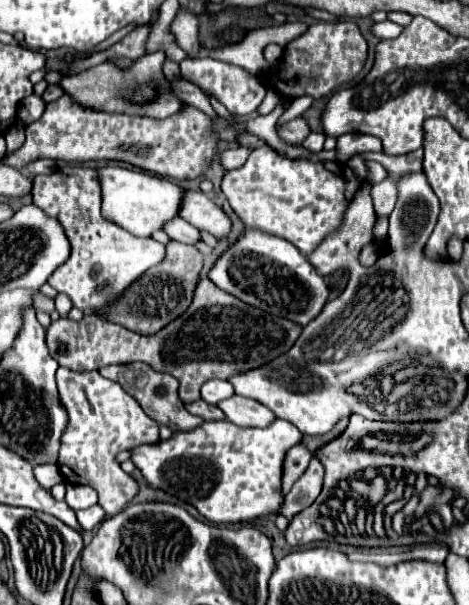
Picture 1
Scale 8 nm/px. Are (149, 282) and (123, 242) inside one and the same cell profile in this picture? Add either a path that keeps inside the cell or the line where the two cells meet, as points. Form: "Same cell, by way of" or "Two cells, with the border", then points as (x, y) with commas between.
Two cells, with the border (129, 287), (132, 286), (132, 283), (136, 282), (136, 279), (140, 278), (140, 275), (143, 275), (160, 263)

